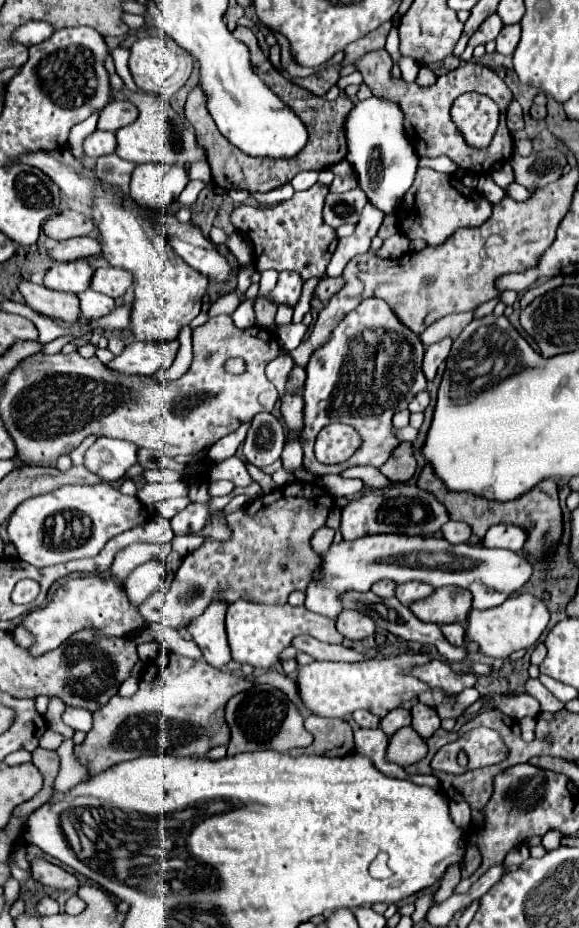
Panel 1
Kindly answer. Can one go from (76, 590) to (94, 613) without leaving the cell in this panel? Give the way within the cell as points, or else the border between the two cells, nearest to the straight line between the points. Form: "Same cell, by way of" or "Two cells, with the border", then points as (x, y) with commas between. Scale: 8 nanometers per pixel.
Same cell, by way of (80, 604)

